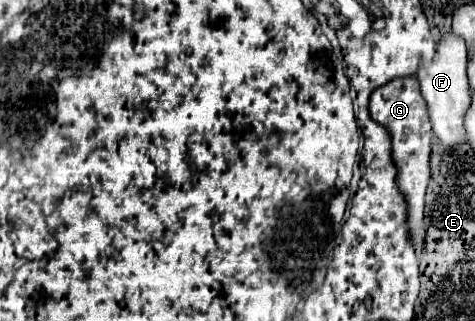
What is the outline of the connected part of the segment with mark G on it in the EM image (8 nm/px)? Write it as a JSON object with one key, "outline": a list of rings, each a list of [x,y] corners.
{"outline":[[[393,79],[371,93],[369,113],[375,123],[387,129],[393,147],[393,163],[397,167],[397,187],[407,203],[407,227],[413,247],[421,253],[425,249],[425,191],[429,185],[429,153],[431,153],[431,127],[425,111],[425,99],[419,91],[417,79]]]}

